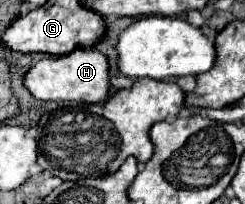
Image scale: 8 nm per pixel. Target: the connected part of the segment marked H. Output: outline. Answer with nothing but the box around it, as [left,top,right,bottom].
[25,49,111,103]

